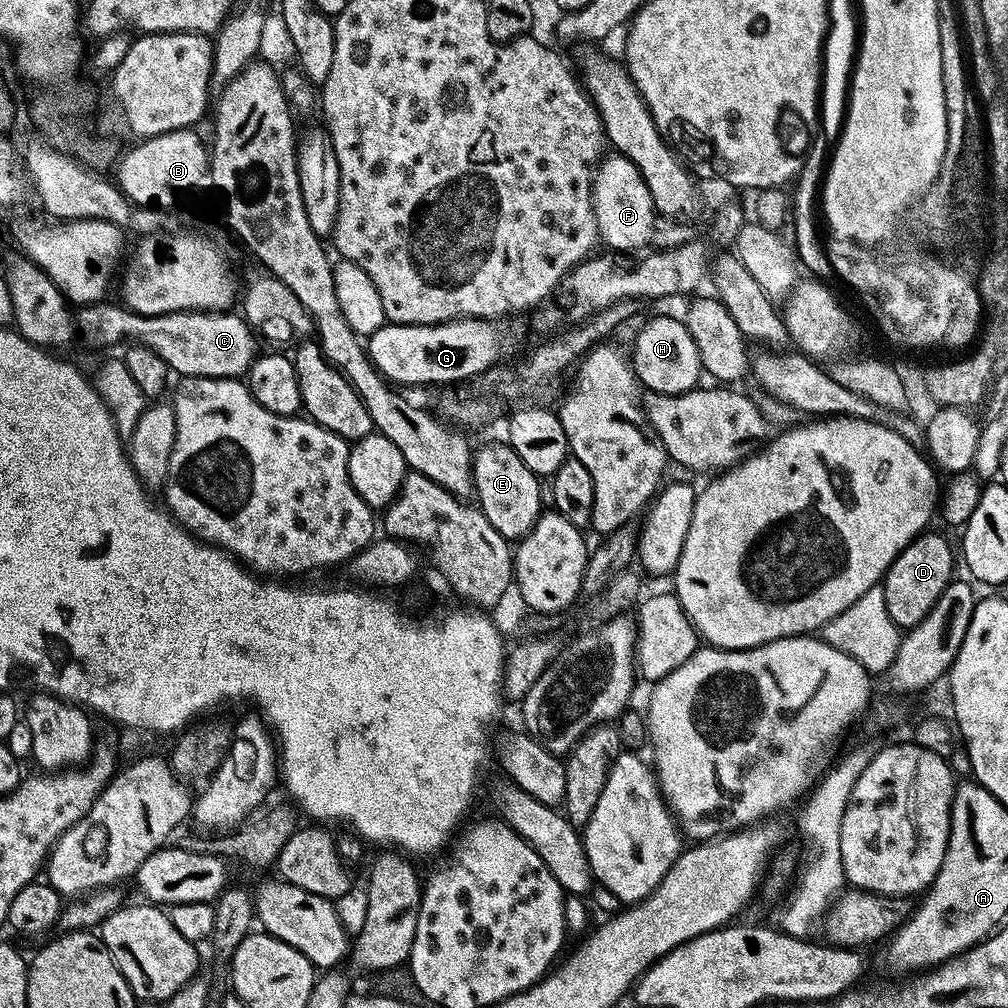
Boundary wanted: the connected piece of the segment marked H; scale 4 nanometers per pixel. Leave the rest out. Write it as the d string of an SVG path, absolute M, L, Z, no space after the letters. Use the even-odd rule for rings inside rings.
M664 317L650 320L639 334L632 353L637 379L647 391L663 396L680 396L693 391L699 385L703 367L696 342L685 322Z

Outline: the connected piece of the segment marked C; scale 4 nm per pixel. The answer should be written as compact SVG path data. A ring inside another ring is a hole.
M108 303L90 304L79 309L75 317L79 339L92 348L116 348L129 342L149 348L180 378L240 380L252 371L262 352L257 333L240 314L175 312L169 316L140 316L119 303Z

